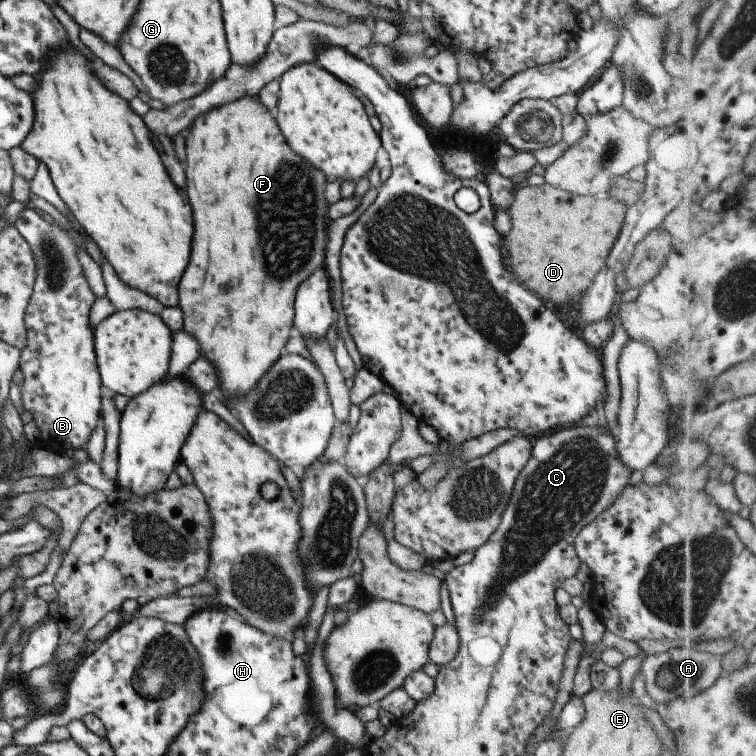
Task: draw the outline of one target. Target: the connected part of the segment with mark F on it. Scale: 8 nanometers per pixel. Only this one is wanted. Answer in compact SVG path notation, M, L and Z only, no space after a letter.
M243 96L231 104L219 106L209 110L203 116L197 116L193 120L193 126L187 134L185 140L185 156L187 156L187 168L185 168L185 192L193 210L193 240L191 240L191 256L187 262L187 268L181 276L179 282L179 304L178 307L182 312L182 330L187 334L191 334L197 344L199 344L199 354L203 354L211 366L217 372L217 380L219 380L219 388L221 388L221 396L223 398L239 398L243 394L247 394L257 380L265 374L265 370L281 356L281 350L289 338L289 330L291 330L291 318L293 318L293 294L295 288L301 280L305 280L317 268L324 266L324 252L326 246L326 234L329 219L327 216L328 203L323 200L323 182L325 182L325 174L319 172L317 168L313 168L303 158L295 156L281 132L277 130L273 122L273 118L268 110L261 106L255 98Z

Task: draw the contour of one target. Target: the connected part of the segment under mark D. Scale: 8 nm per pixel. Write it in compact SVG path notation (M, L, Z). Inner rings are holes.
M547 183L518 186L509 208L511 220L515 222L511 222L511 232L503 238L511 276L545 302L553 300L561 305L571 298L576 302L603 268L626 208L606 194L570 194Z

